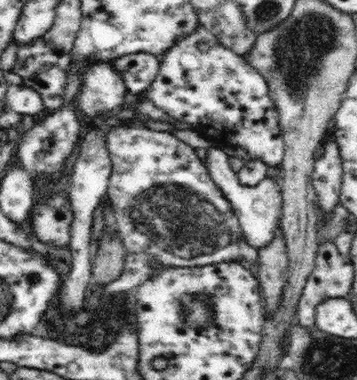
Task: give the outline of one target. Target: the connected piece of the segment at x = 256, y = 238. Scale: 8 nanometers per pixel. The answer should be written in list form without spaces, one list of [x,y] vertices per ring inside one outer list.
[[[215,146],[206,149],[207,155],[203,160],[209,171],[210,178],[218,185],[223,196],[230,201],[235,215],[238,217],[242,229],[242,237],[247,240],[249,246],[253,248],[262,248],[274,240],[274,233],[279,228],[280,219],[282,218],[282,196],[279,179],[266,177],[255,186],[245,186],[238,180],[237,172],[231,170],[229,156],[222,148]]]

